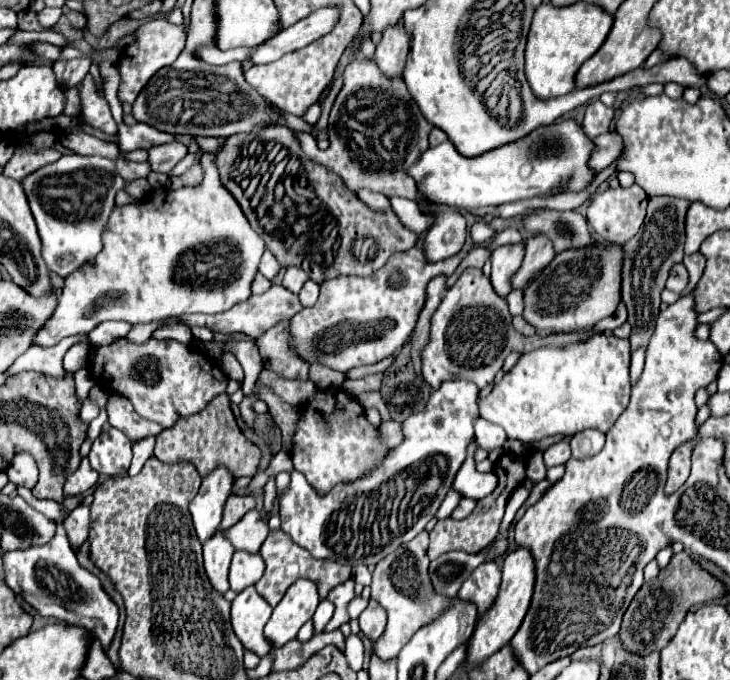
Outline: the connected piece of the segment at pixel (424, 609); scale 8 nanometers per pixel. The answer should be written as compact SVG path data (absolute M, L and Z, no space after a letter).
M423 530L411 542L399 546L387 558L379 560L377 568L373 570L371 582L371 598L377 600L389 614L387 628L381 638L373 644L373 654L379 660L397 658L401 648L411 640L411 636L421 628L431 624L439 614L443 614L451 606L451 598L435 592L431 578L429 578L429 558L427 558L429 534Z

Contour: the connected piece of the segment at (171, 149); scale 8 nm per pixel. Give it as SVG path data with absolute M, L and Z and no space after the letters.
M169 142L169 144L159 144L149 150L147 162L151 164L153 172L171 172L171 168L187 154L187 146L179 142Z

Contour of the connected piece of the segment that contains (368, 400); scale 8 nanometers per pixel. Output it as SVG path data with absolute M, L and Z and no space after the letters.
M367 392L367 394L361 394L357 400L359 400L361 406L365 406L365 408L377 408L377 410L381 412L381 418L383 418L383 420L391 420L389 410L387 410L387 404L383 402L383 398L381 398L379 392Z

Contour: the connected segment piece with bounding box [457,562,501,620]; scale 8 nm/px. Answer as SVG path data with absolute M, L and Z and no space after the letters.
M495 562L481 564L475 568L469 578L461 584L457 598L465 602L473 602L477 606L477 620L485 616L485 612L493 606L501 584L501 568Z

